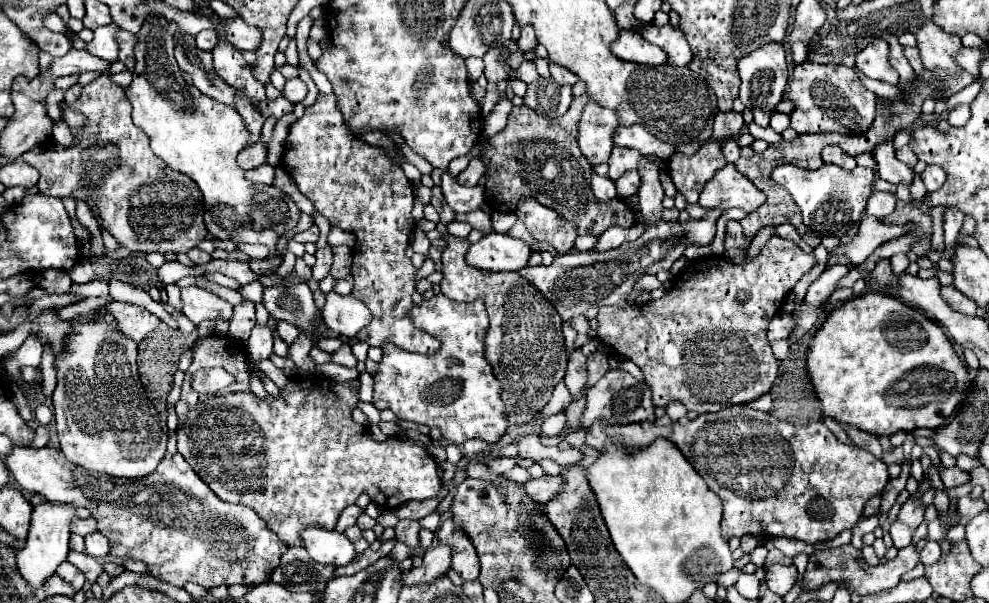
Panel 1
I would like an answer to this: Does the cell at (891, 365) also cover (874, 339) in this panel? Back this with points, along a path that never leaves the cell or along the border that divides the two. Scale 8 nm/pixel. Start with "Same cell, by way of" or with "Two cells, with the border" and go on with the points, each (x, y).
Same cell, by way of (887, 349)

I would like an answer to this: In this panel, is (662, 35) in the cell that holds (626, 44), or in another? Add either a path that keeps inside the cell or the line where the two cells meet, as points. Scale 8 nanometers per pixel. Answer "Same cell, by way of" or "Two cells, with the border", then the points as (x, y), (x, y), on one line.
Two cells, with the border (629, 30), (643, 36), (643, 39), (650, 42), (650, 44), (655, 44), (662, 48), (669, 56), (669, 63)

